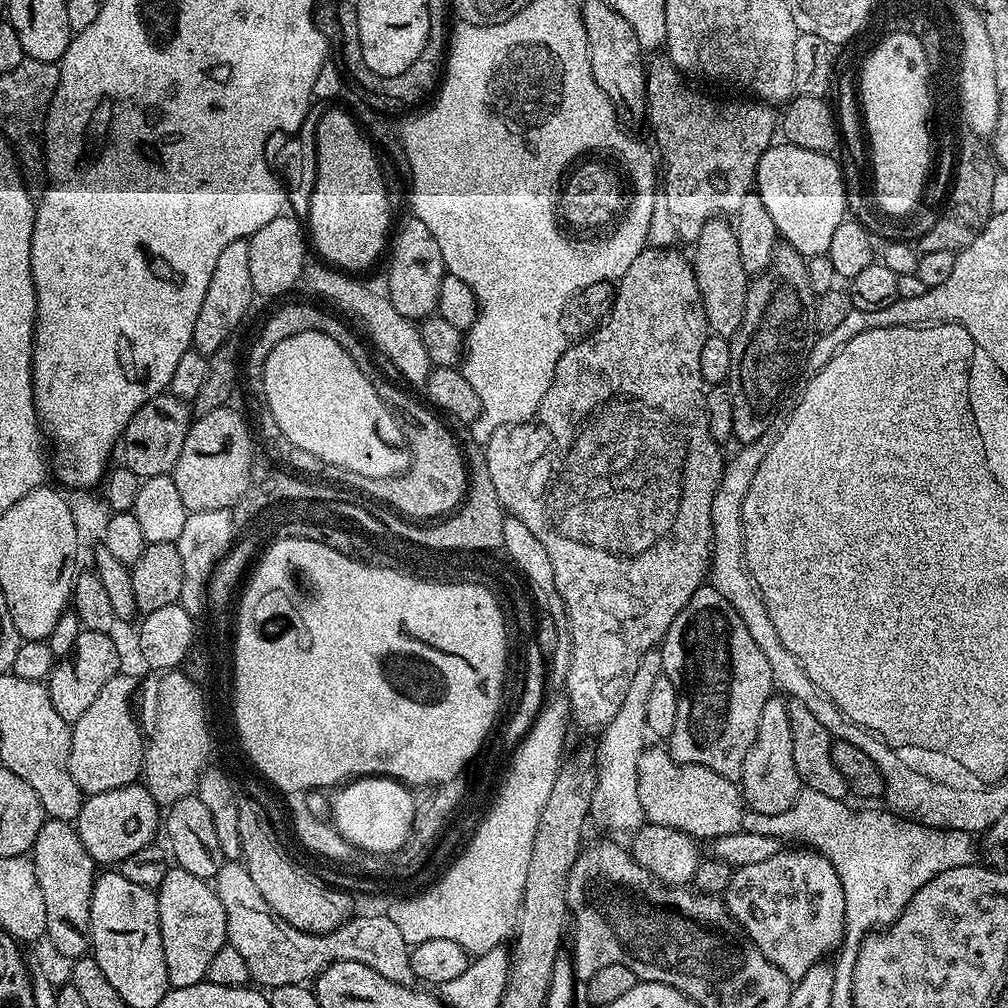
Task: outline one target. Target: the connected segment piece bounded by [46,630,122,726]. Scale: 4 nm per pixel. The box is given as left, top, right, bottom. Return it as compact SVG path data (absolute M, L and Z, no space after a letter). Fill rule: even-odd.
M81 630L71 652L53 667L52 675L46 681L54 710L58 710L70 726L82 718L82 713L94 703L94 698L98 698L102 686L121 671L120 652L112 638L107 632Z

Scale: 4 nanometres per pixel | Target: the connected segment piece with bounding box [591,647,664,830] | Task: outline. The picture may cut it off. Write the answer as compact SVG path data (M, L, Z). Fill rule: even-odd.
M659 647L646 650L646 654L642 654L642 662L638 662L638 671L630 681L630 690L626 690L626 698L622 698L622 706L618 706L618 714L614 714L612 721L599 733L596 789L592 795L591 811L595 819L597 816L602 823L612 828L635 830L644 820L642 802L638 802L638 758L646 747L644 736L649 735L646 702L663 670Z

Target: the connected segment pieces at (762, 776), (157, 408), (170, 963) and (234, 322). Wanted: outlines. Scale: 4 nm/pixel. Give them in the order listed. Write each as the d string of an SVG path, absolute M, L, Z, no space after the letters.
M774 694L766 702L766 706L762 706L762 715L758 717L758 734L754 738L754 746L750 746L750 754L746 754L738 787L744 797L745 805L758 814L782 814L782 810L788 810L794 798L800 793L802 785L794 770L794 742L790 738L788 700L783 695Z
M161 394L155 396L150 402L146 402L138 410L138 414L134 414L134 418L130 418L130 422L124 428L122 437L122 448L124 444L123 467L130 469L141 478L169 475L172 469L176 467L178 458L182 454L182 442L186 442L186 434L188 433L188 428L192 425L193 419L193 409L177 396Z
M172 866L155 893L169 985L181 988L205 983L214 954L228 943L228 915L215 887L209 881L190 874L190 870Z
M247 240L230 242L230 246L218 254L218 266L214 266L206 299L202 301L202 310L198 310L198 322L194 322L192 348L197 352L211 354L229 343L233 339L232 331L243 322L252 300L254 301L254 293L250 282L250 246Z

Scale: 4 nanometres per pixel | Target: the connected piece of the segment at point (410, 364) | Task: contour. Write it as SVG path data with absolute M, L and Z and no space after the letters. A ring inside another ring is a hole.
M341 275L338 280L339 293L343 301L340 308L357 312L368 323L368 332L372 335L377 350L404 375L406 383L427 385L428 375L432 373L434 365L430 354L426 354L426 345L422 342L422 334L417 321L407 320L402 314L398 314L398 310L394 310L392 301L387 295L380 293L379 296L374 289L367 288L366 285L359 284L348 276L351 275Z

